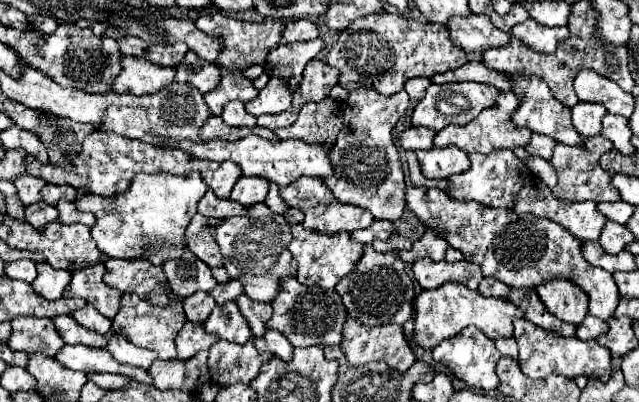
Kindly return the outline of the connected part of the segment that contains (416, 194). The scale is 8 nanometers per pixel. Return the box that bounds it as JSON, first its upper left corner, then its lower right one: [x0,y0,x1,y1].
[405,186,619,320]

